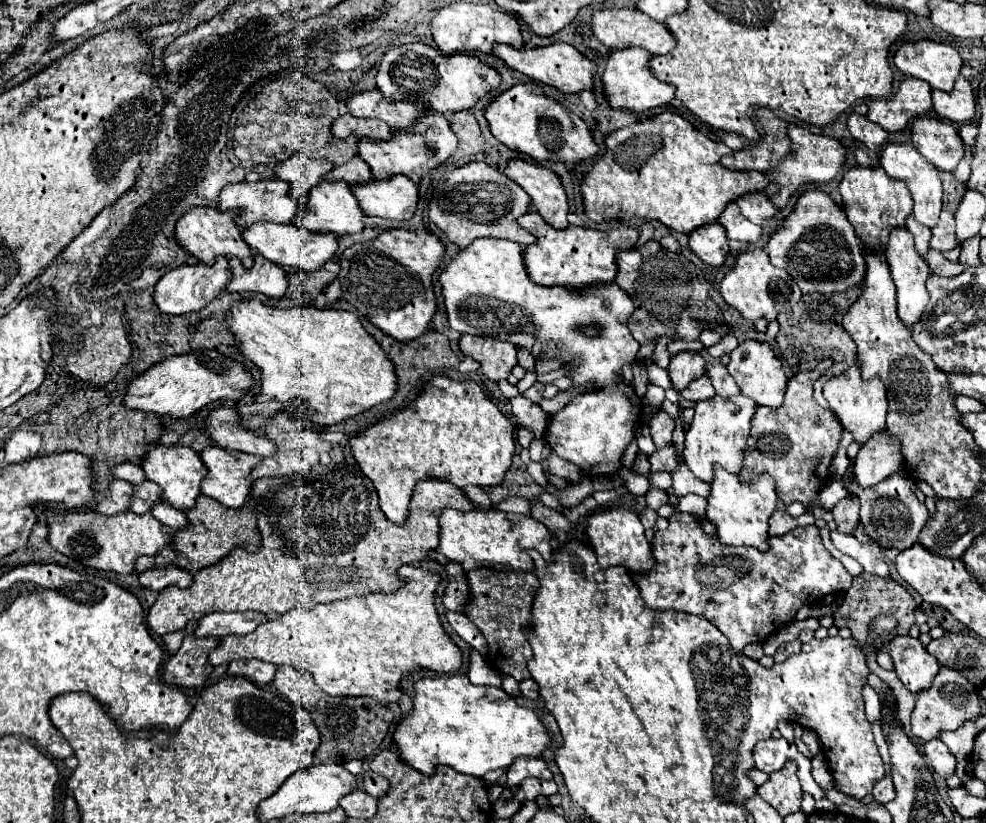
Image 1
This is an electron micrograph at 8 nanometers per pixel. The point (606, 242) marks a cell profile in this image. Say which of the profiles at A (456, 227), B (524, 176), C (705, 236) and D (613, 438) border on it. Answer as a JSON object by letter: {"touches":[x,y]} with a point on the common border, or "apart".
{"A":{"touches":[526,229]},"B":{"touches":[546,221]},"C":"apart","D":{"touches":[556,285]}}

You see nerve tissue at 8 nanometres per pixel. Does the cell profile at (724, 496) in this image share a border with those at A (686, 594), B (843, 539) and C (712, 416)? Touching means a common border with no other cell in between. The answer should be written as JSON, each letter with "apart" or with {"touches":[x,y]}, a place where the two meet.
{"A":{"touches":[743,545]},"B":"apart","C":{"touches":[723,469]}}

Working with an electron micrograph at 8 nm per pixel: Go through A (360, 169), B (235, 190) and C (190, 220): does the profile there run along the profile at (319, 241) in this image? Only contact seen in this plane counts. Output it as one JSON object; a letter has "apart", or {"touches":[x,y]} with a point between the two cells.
{"A":"apart","B":{"touches":[267,221]},"C":{"touches":[244,240]}}

